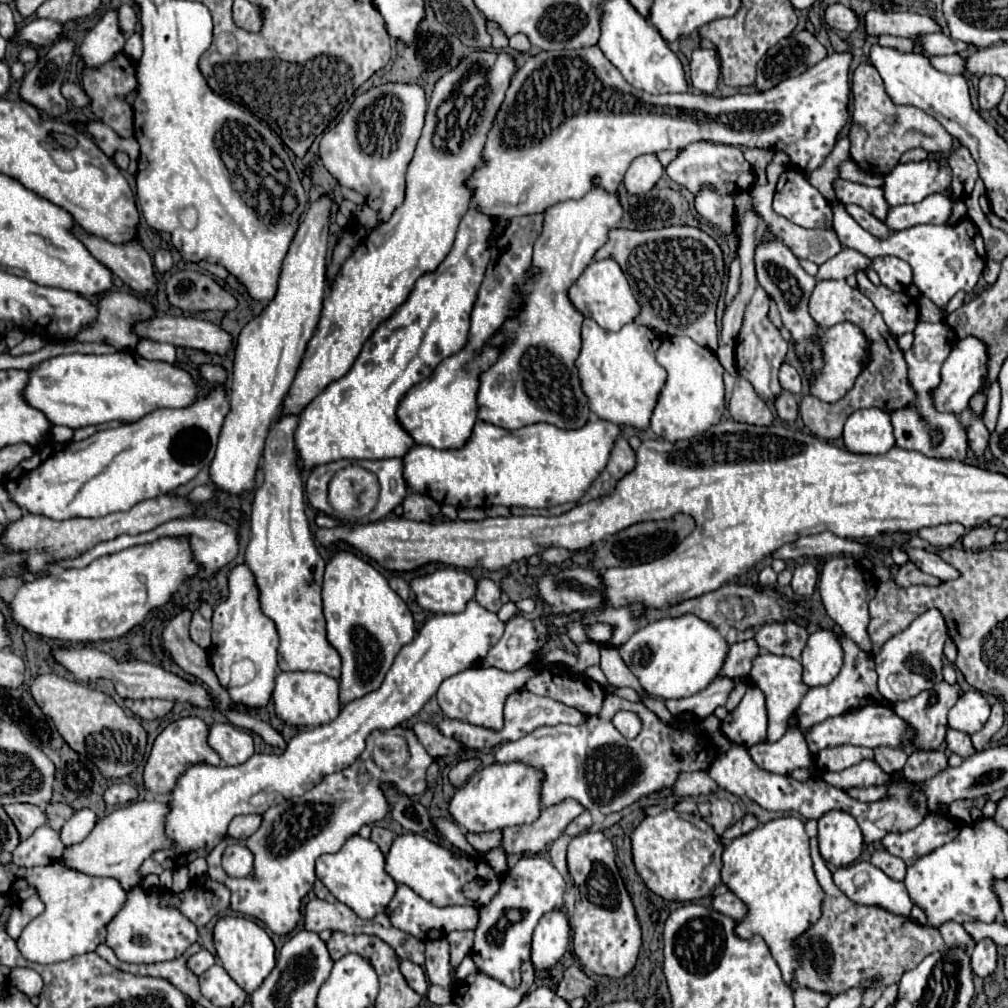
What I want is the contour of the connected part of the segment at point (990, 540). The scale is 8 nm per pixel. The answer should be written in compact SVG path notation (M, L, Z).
M976 527L968 535L964 535L962 545L966 549L974 549L974 551L976 549L988 549L990 545L996 543L994 535L996 535L996 529L994 527Z

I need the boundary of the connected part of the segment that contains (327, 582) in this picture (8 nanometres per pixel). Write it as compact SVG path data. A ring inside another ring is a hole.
M348 551L336 553L326 565L322 599L328 641L342 657L340 703L346 705L382 685L384 675L392 667L392 661L402 645L414 641L414 619L408 605L390 589L388 581L372 565Z

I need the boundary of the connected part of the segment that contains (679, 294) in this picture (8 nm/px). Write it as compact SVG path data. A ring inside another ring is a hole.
M664 227L658 231L628 231L628 229L612 229L608 241L596 251L594 259L614 259L630 281L630 289L640 305L640 313L634 319L638 325L644 325L658 335L686 335L708 347L712 351L718 349L716 339L716 303L722 291L722 279L725 275L725 265L722 261L722 251L712 237L694 227Z

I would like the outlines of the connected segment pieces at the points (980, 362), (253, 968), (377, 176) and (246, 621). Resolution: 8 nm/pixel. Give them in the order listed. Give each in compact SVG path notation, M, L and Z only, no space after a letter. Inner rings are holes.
M964 337L958 339L956 345L952 347L952 353L948 355L948 359L944 361L942 367L942 383L940 387L934 391L934 403L938 411L950 411L950 413L960 413L968 407L970 399L980 393L980 389L984 389L986 385L986 373L988 373L988 349L984 341L978 341L978 337Z
M224 917L214 927L214 945L218 959L222 961L222 967L228 971L228 975L250 995L254 993L262 981L272 973L276 965L276 949L268 933L258 927L256 923L244 919L244 917Z
M386 83L358 95L342 121L324 133L320 141L320 159L338 179L366 197L370 209L378 211L378 221L388 221L404 201L406 169L414 157L418 137L422 135L426 115L424 89L418 85Z
M238 565L230 571L228 587L230 587L228 599L224 603L220 603L212 615L212 647L208 649L208 655L210 655L216 677L218 677L220 685L228 689L232 703L242 705L246 711L256 711L260 707L266 707L272 697L274 679L276 679L276 671L278 671L278 663L276 663L278 633L276 633L272 619L262 615L262 611L260 611L254 575L250 573L250 569L246 565ZM242 659L250 659L256 665L256 677L242 687L232 687L230 685L230 667Z

